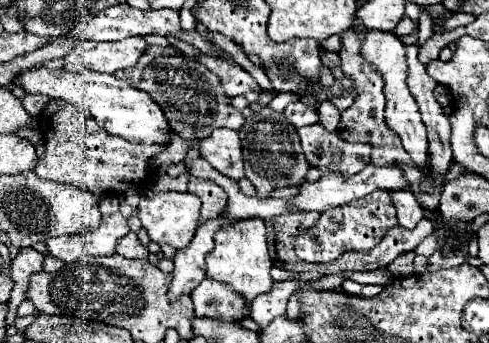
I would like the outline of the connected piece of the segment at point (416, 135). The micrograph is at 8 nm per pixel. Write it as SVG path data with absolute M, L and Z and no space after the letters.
M357 18L353 26L357 38L361 40L361 56L365 62L369 62L385 82L383 94L387 98L385 106L385 122L393 132L399 134L403 148L411 154L413 162L425 172L427 170L427 130L423 126L421 114L417 110L417 102L411 98L411 92L407 90L407 64L405 64L405 44L395 32L381 32L381 30L367 30Z

